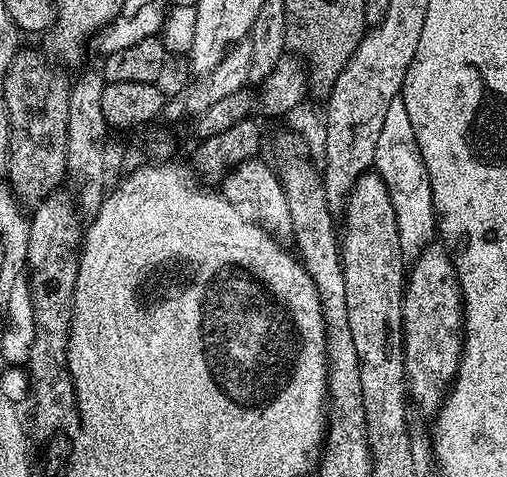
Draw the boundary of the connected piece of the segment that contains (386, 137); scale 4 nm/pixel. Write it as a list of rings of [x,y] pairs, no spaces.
[[[401,95],[394,96],[392,102],[388,102],[388,114],[384,114],[384,126],[376,142],[374,168],[388,190],[392,210],[396,210],[396,226],[400,234],[403,257],[416,258],[421,254],[422,249],[433,241],[430,239],[435,239],[436,221],[428,170],[420,154],[416,134],[412,130],[408,110],[404,110]]]

